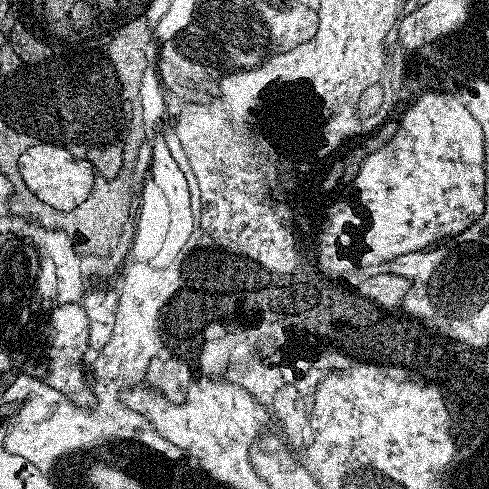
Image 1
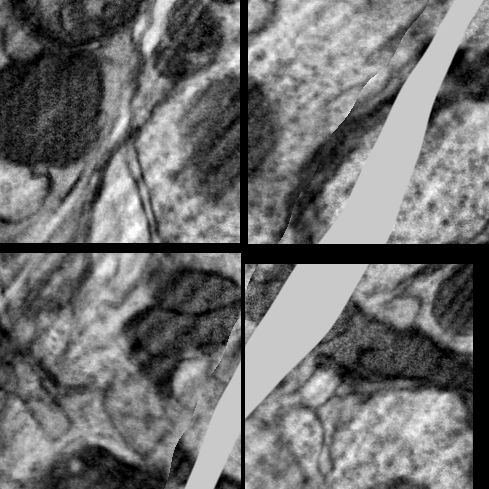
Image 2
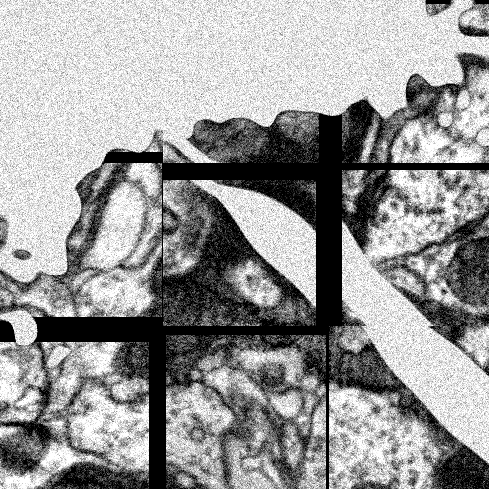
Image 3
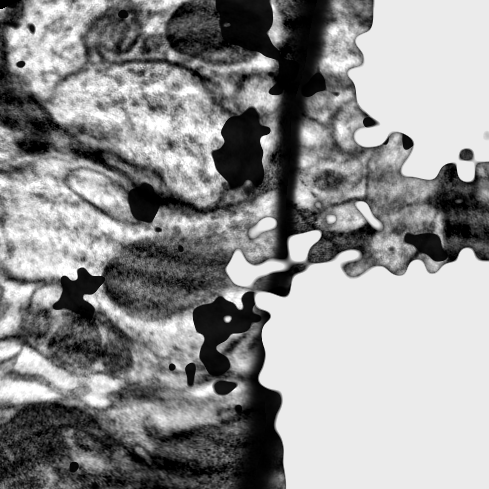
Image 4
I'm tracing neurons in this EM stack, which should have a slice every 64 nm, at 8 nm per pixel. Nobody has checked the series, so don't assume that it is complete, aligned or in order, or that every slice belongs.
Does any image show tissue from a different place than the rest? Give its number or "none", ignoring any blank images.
none

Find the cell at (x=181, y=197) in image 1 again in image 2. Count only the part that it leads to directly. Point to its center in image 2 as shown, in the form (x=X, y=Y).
(x=118, y=187)

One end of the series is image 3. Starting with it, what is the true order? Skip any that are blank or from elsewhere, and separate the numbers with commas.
3, 1, 2, 4

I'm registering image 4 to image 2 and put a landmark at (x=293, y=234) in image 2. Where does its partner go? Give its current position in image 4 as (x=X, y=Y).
(x=261, y=196)

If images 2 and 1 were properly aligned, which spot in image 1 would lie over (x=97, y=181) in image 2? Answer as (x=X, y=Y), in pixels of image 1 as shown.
(x=146, y=171)

